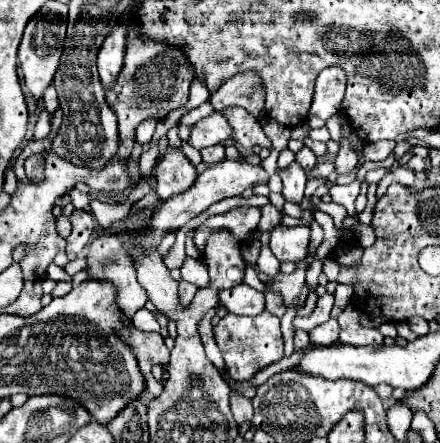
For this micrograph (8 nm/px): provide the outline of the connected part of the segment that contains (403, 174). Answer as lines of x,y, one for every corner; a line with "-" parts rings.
398,165
394,171
392,171
396,183
400,185
406,185
406,187
412,187
414,185
414,171
410,167
404,167
404,165

